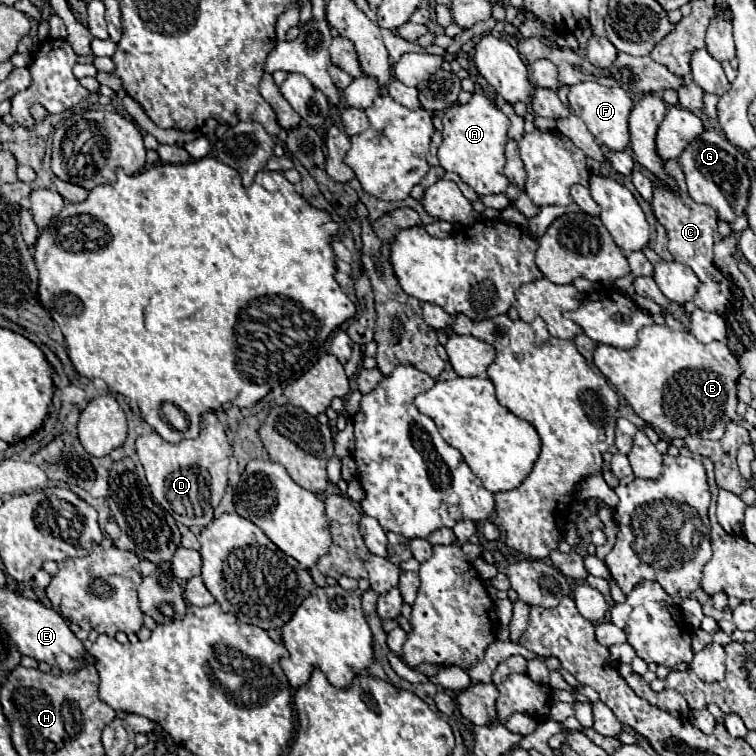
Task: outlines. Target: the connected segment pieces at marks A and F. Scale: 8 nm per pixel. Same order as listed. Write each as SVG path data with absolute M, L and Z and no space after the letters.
M474 92L472 98L466 104L454 104L450 106L444 114L442 114L442 144L438 148L438 160L440 166L446 172L454 172L460 176L462 182L466 182L468 186L472 186L480 196L484 194L500 194L506 192L508 188L508 178L504 176L504 164L506 164L506 156L504 156L504 146L508 142L508 128L510 128L510 120L504 112L500 112L482 92Z
M582 82L576 86L570 86L568 94L570 110L584 120L588 130L594 134L598 144L608 146L610 150L626 150L630 144L630 132L628 132L628 116L634 108L632 98L622 88L606 88L598 82Z

